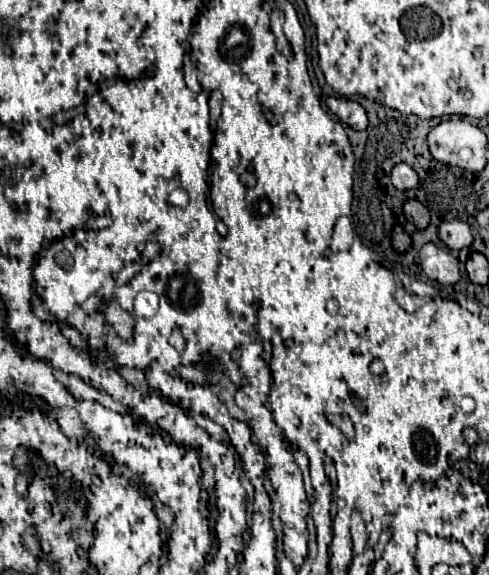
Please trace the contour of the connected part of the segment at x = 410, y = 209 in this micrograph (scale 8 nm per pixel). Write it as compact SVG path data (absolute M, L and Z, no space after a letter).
M415 199L405 201L403 213L405 213L405 217L407 217L417 229L425 229L425 227L429 225L429 211L427 211L427 207L421 205L421 203L415 201Z

